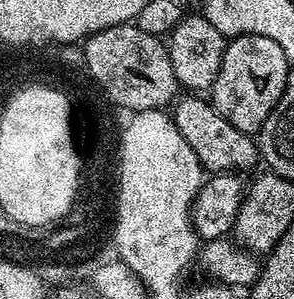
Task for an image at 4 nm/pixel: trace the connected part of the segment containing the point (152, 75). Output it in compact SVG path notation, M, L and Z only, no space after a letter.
M135 22L110 26L106 30L98 30L93 36L83 41L82 48L84 48L82 64L90 66L90 71L96 73L96 79L104 84L111 103L116 108L117 106L129 108L129 113L132 114L164 110L181 95L180 83L174 74L174 66L168 57L167 43L154 34L146 34L146 30L139 28Z

